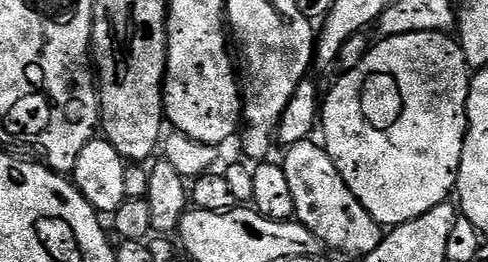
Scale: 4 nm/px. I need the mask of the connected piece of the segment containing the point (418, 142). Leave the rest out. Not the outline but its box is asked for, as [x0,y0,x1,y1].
[319,31,471,227]

